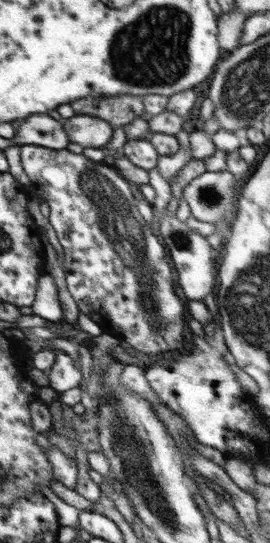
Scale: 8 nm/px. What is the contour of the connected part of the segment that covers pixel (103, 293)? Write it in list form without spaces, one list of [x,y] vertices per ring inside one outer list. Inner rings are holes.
[[[21,145],[21,164],[24,171],[27,173],[32,187],[36,193],[40,193],[43,199],[48,201],[50,205],[49,222],[55,230],[57,238],[63,248],[64,266],[63,270],[66,274],[66,283],[68,291],[73,300],[78,305],[78,309],[89,316],[91,320],[97,323],[105,332],[114,336],[119,340],[124,340],[129,343],[134,349],[142,351],[146,354],[155,354],[161,356],[161,353],[167,351],[186,351],[188,349],[188,340],[190,331],[187,327],[189,311],[183,293],[179,289],[180,285],[176,277],[176,271],[173,264],[169,260],[169,253],[166,245],[161,240],[157,228],[150,226],[143,219],[143,211],[139,211],[139,195],[135,195],[135,187],[131,187],[129,179],[123,177],[121,170],[116,167],[108,166],[106,163],[97,163],[89,159],[84,153],[75,154],[65,149],[47,149],[47,147],[39,147],[39,145]]]

